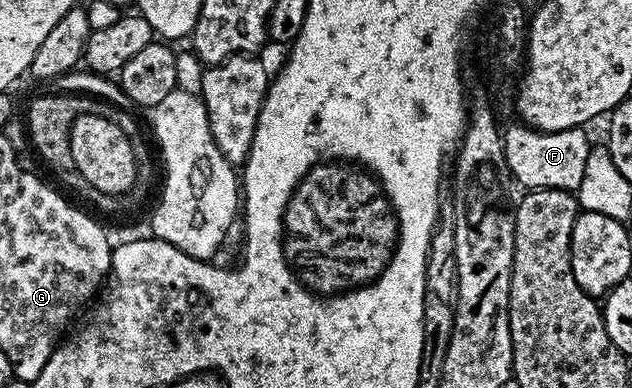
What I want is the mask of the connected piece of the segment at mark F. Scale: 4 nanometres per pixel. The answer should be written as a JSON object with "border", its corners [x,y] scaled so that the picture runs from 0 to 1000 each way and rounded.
{"border":[[[823,314],[799,327],[797,405],[805,451],[826,477],[828,487],[880,485],[903,495],[916,492],[926,456],[927,407],[937,384],[929,340],[922,327],[896,338],[854,340]]]}

